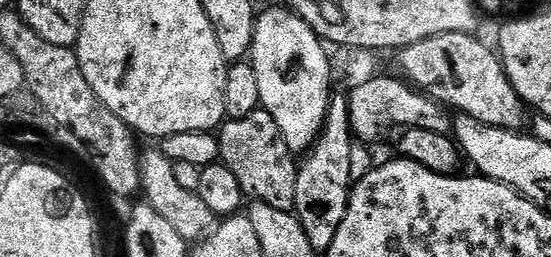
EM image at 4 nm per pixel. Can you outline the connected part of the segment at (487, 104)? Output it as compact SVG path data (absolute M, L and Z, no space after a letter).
M442 34L399 49L400 68L405 72L403 75L419 91L457 113L478 118L478 122L486 122L490 126L523 129L526 124L524 101L514 90L499 55L476 38L472 34Z

